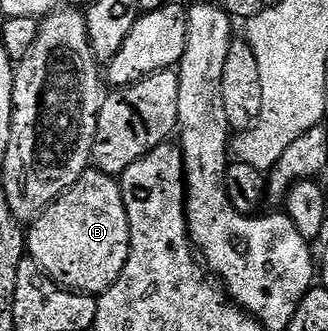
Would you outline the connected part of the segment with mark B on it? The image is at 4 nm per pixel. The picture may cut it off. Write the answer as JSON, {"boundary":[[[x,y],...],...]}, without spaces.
{"boundary":[[[88,169],[69,189],[61,194],[37,219],[34,219],[27,227],[27,255],[33,259],[45,270],[46,275],[50,275],[52,279],[59,284],[60,287],[67,287],[71,291],[80,291],[83,295],[91,295],[99,297],[107,289],[111,289],[111,285],[115,285],[115,281],[119,281],[119,273],[123,273],[123,265],[127,265],[127,257],[129,256],[129,246],[131,245],[131,233],[129,232],[129,222],[127,221],[127,209],[123,205],[123,193],[121,192],[120,182],[112,175],[104,175],[102,171],[96,169]]]}

